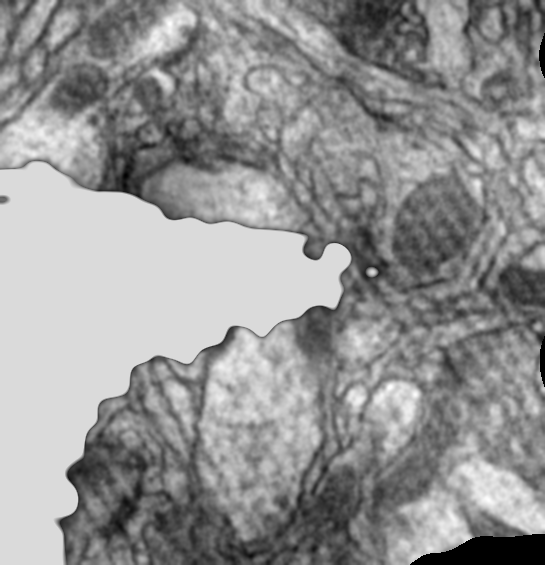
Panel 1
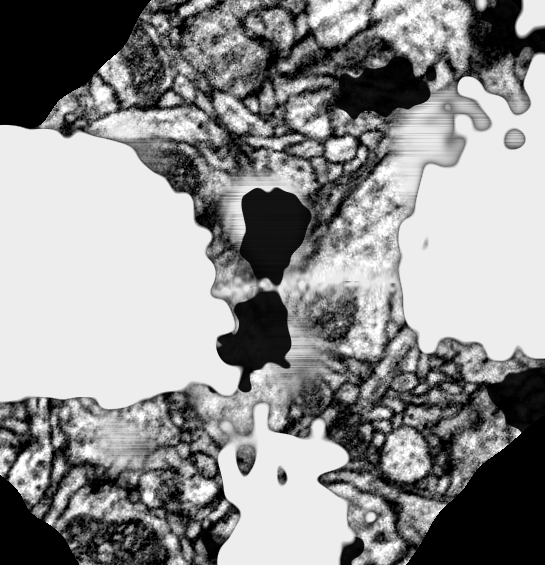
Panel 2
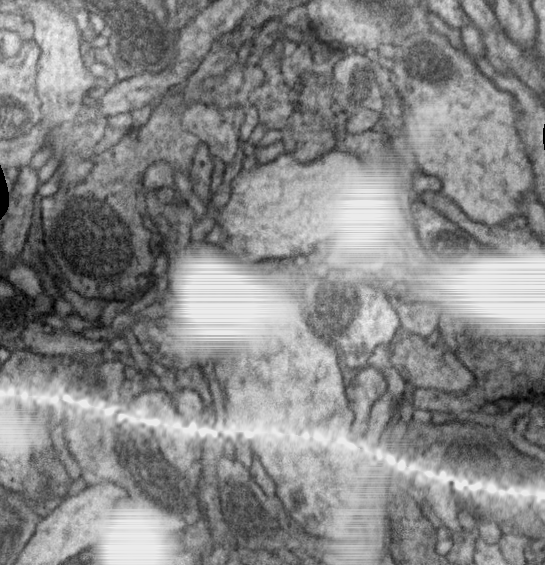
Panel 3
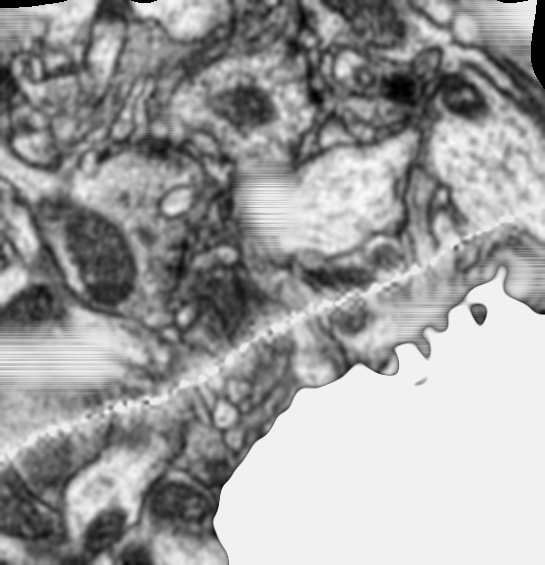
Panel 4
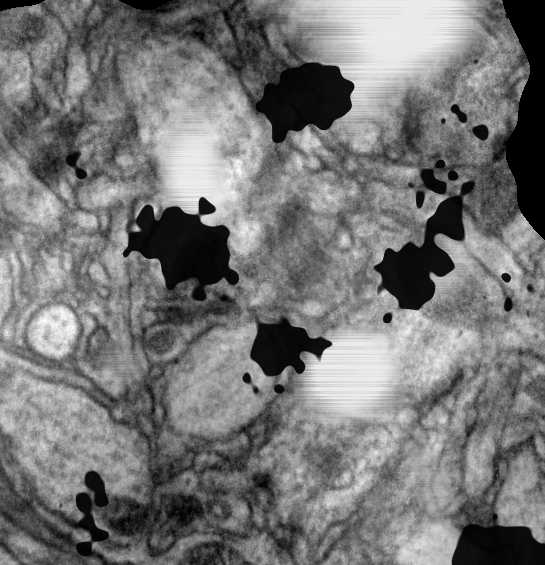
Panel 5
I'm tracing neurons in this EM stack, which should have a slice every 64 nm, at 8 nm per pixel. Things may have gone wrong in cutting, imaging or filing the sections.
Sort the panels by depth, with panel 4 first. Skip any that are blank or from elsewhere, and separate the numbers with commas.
4, 5, 2, 1, 3

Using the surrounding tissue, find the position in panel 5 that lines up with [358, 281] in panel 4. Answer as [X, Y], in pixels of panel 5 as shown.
[182, 314]

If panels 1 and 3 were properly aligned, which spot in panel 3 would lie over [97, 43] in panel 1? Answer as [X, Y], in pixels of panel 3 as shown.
[408, 23]

